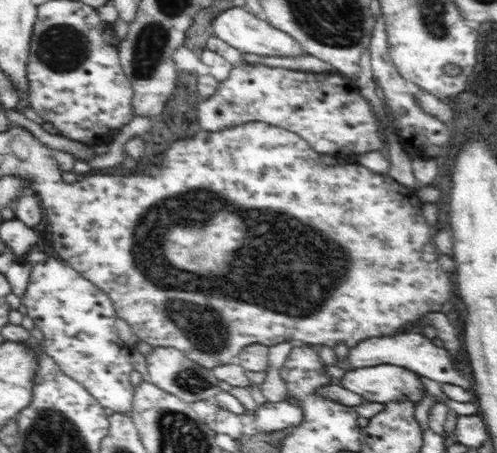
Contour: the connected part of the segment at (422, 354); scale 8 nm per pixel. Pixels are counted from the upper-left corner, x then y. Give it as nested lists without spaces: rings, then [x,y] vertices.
[[[400,331],[396,335],[369,337],[349,348],[349,352],[343,360],[337,357],[337,366],[346,372],[360,369],[360,367],[374,367],[375,365],[382,365],[382,363],[410,369],[420,376],[432,379],[432,381],[456,385],[467,391],[471,397],[474,397],[473,402],[477,401],[473,384],[460,375],[458,370],[454,369],[448,352],[444,348],[436,346],[430,338],[424,337],[424,334]]]

